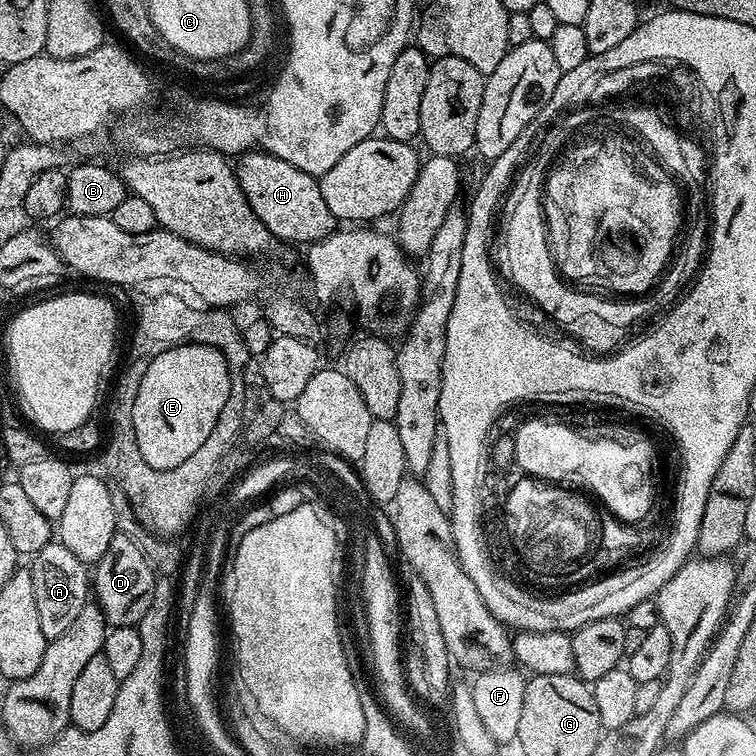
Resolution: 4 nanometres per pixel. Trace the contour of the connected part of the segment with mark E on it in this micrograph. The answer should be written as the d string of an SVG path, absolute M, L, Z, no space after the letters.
M183 344L149 362L139 373L140 385L136 397L130 400L134 410L134 438L138 438L139 448L144 448L144 457L158 464L175 458L181 460L208 436L212 420L222 414L224 392L230 391L230 376L224 376L227 369L224 355L205 344Z

